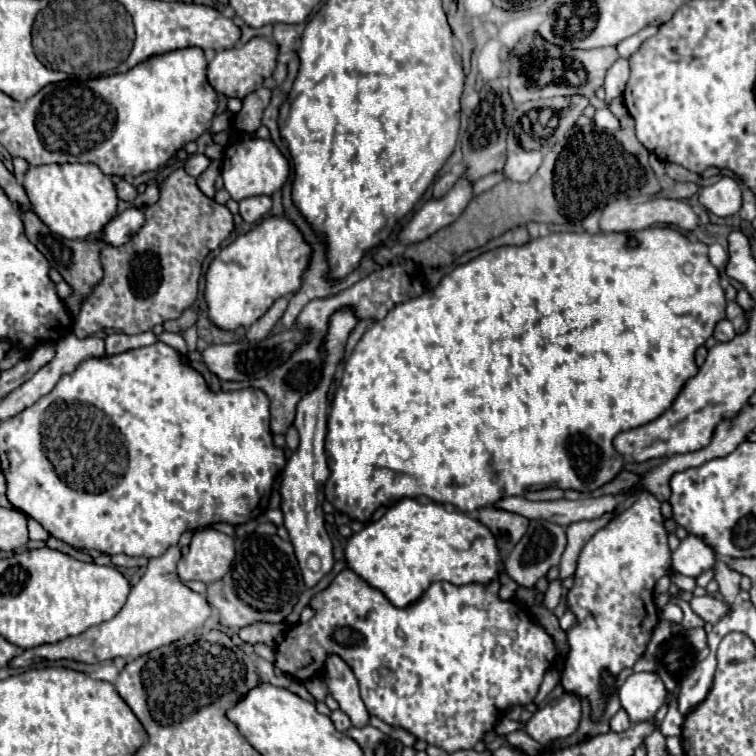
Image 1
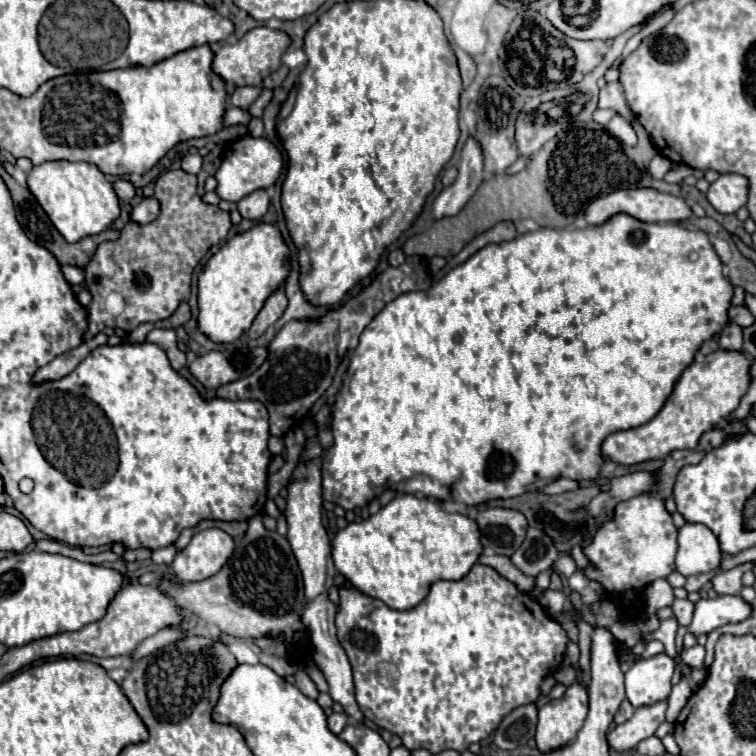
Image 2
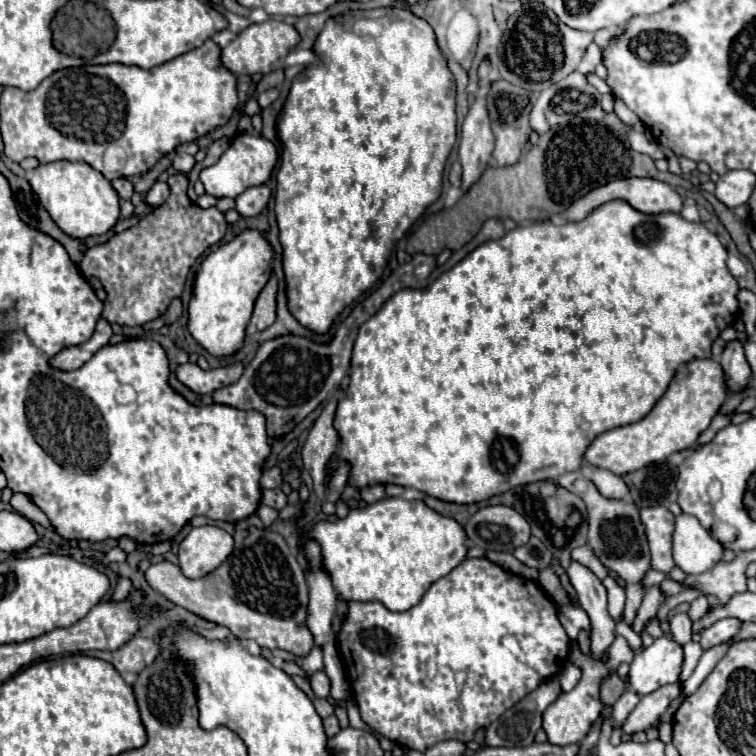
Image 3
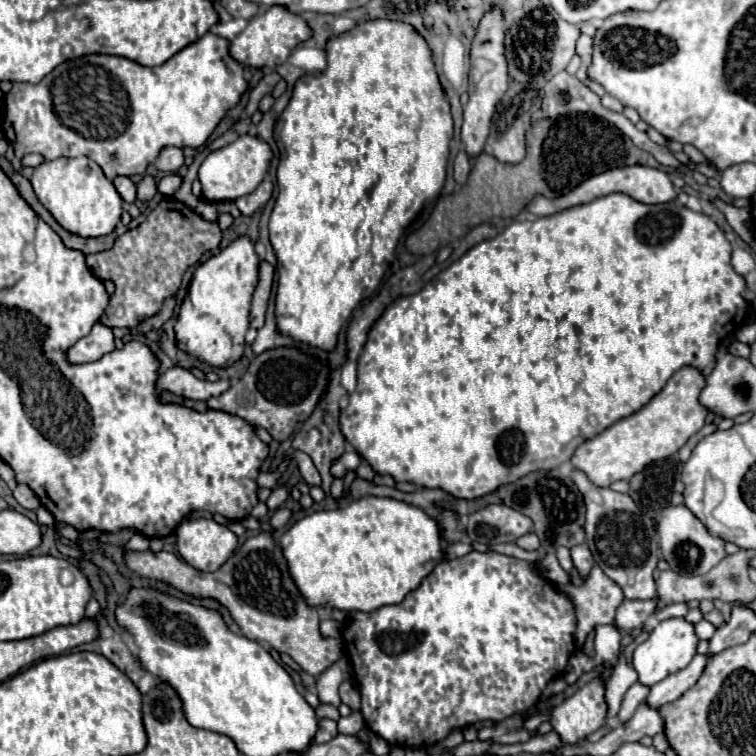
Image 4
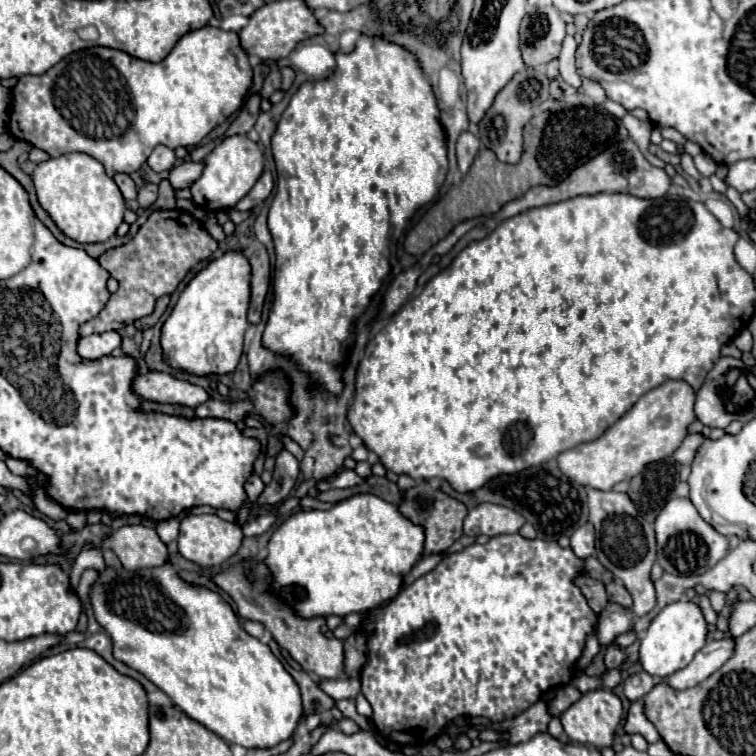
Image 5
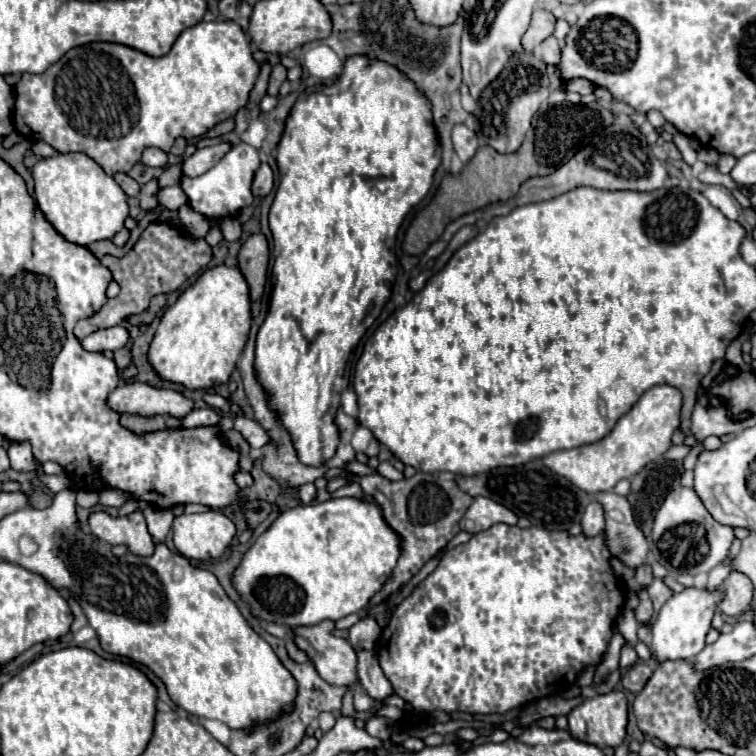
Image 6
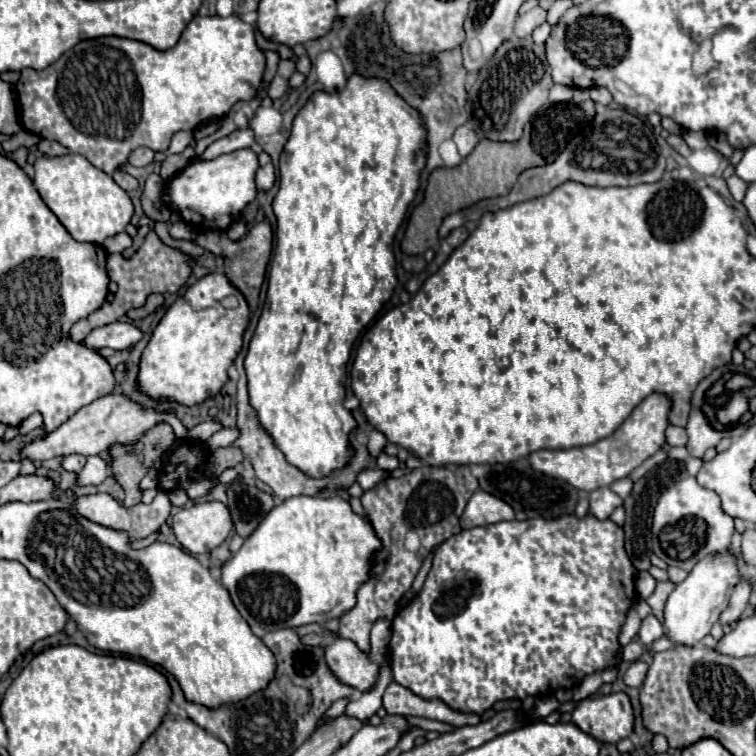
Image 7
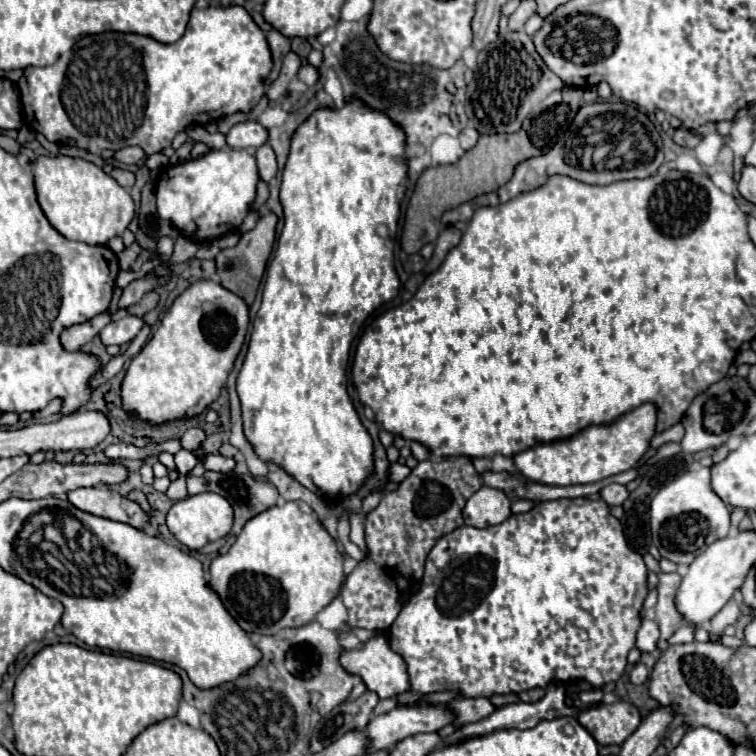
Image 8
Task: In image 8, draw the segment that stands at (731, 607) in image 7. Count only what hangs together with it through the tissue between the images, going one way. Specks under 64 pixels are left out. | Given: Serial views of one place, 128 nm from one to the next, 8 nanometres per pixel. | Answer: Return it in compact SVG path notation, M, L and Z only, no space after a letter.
M730 600L712 620L710 620L710 640L718 640L722 634L724 634L724 628L728 624L734 624L740 616L740 608L738 608L738 602L736 600Z

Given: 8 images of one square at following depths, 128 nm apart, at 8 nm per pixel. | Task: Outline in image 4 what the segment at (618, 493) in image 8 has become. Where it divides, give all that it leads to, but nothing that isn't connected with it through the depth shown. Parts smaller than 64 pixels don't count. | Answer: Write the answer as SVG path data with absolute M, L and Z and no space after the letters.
M586 542L572 548L572 560L574 560L574 566L580 570L580 574L586 578L588 572L592 570L592 566L594 566L594 560L592 560L592 554L590 554Z

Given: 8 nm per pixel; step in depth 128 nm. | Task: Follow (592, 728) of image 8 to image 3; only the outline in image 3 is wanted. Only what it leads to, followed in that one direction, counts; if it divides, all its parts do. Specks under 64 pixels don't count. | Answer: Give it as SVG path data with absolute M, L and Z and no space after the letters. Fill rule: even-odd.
M652 586L652 588L646 592L640 608L636 610L636 616L634 616L634 622L632 622L632 630L634 630L634 632L640 632L642 626L646 624L646 620L652 620L652 618L656 616L656 612L658 612L658 608L662 606L664 600L666 600L666 598L662 596L662 592L660 592L656 586ZM616 636L616 640L612 642L612 646L608 648L608 654L606 654L606 660L596 660L596 658L590 658L586 654L580 652L580 648L576 644L572 644L572 652L570 652L570 658L574 664L578 664L582 668L582 678L578 682L578 686L570 692L564 692L554 704L550 704L544 712L544 730L548 734L548 742L552 744L558 744L558 746L568 746L568 744L578 744L586 738L586 734L592 730L592 726L596 724L596 720L600 718L600 712L602 712L602 702L600 702L600 682L604 678L608 678L610 674L616 672L616 668L624 662L630 662L634 656L634 652L630 650L626 638L622 636Z

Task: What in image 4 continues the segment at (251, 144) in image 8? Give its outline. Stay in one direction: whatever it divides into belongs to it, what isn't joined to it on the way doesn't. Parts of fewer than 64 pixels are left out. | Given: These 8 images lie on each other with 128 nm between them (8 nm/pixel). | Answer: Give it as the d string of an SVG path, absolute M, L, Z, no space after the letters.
M168 174L168 176L164 176L164 178L158 182L158 192L166 194L166 196L172 196L172 194L180 188L180 184L182 184L182 176L178 176L178 174Z

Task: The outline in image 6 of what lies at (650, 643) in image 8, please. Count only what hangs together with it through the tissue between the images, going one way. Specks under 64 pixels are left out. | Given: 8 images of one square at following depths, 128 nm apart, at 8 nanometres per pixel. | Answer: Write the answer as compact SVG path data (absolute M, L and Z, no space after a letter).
M642 600L636 608L636 620L640 624L646 624L652 620L652 602L650 600Z

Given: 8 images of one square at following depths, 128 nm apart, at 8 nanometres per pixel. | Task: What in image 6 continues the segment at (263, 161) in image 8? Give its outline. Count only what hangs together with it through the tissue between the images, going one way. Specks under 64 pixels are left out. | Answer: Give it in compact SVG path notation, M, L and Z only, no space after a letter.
M264 160L262 166L258 168L256 176L254 176L252 194L254 194L254 196L266 196L266 194L270 194L272 186L274 186L274 174L272 174L272 168L268 166L268 162Z

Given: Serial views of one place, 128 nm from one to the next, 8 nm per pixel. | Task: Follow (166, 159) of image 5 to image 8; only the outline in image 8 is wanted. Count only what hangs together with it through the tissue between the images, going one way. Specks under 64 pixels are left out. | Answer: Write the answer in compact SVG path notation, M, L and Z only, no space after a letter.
M128 146L128 148L120 148L120 150L116 150L114 152L114 156L112 156L112 160L114 162L120 162L120 164L136 164L136 162L140 162L144 158L144 150L142 148L138 148L138 146Z

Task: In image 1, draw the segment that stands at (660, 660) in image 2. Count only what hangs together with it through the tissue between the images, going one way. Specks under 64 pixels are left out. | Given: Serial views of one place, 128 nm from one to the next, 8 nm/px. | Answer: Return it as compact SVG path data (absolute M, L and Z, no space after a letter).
M634 672L620 686L620 702L632 722L654 718L658 708L666 702L666 686L654 672Z

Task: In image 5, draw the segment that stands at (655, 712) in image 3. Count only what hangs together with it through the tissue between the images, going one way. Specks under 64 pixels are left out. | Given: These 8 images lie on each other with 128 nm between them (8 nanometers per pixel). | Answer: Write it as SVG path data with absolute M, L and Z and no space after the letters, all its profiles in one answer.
M722 638L722 640L708 640L706 646L694 656L694 660L682 668L680 672L674 672L668 676L668 684L676 690L686 690L702 680L706 680L712 672L716 672L730 656L734 654L734 638Z

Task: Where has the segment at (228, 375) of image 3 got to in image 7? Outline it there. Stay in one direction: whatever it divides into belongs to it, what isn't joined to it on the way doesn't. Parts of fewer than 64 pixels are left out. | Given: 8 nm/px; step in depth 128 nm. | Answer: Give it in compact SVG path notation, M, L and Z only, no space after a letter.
M108 394L104 398L98 398L96 402L92 402L90 406L80 408L72 418L68 418L64 424L60 424L60 428L46 432L38 438L34 438L32 442L24 444L20 448L20 456L22 458L30 458L30 460L50 460L50 458L64 458L68 454L82 454L82 456L92 456L92 454L100 454L102 450L106 450L110 444L126 444L126 446L134 446L140 436L150 430L152 426L160 424L160 422L168 422L178 438L186 438L188 430L182 426L182 422L172 414L158 414L154 410L144 410L138 404L130 402L126 396L122 394Z

